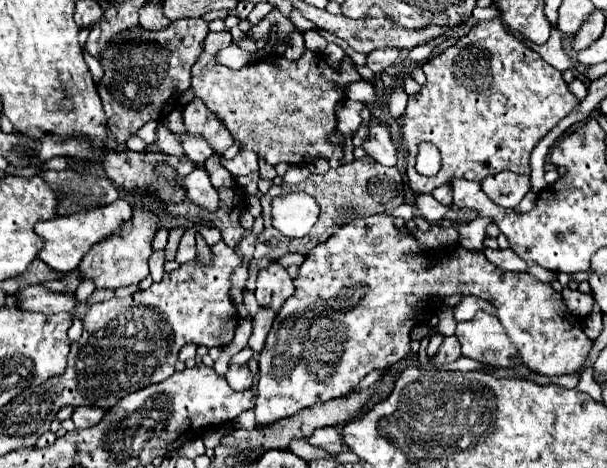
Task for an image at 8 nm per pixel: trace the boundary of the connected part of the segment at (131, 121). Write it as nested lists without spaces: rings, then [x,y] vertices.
[[[181,18],[171,22],[167,28],[159,32],[145,30],[141,26],[135,26],[131,30],[125,30],[117,36],[113,36],[107,42],[107,48],[101,52],[101,66],[103,66],[103,78],[97,84],[105,114],[109,118],[109,132],[115,136],[119,144],[125,144],[125,140],[135,134],[145,122],[165,118],[177,104],[181,94],[191,86],[191,68],[199,54],[203,52],[203,40],[209,34],[209,24],[203,18]]]

